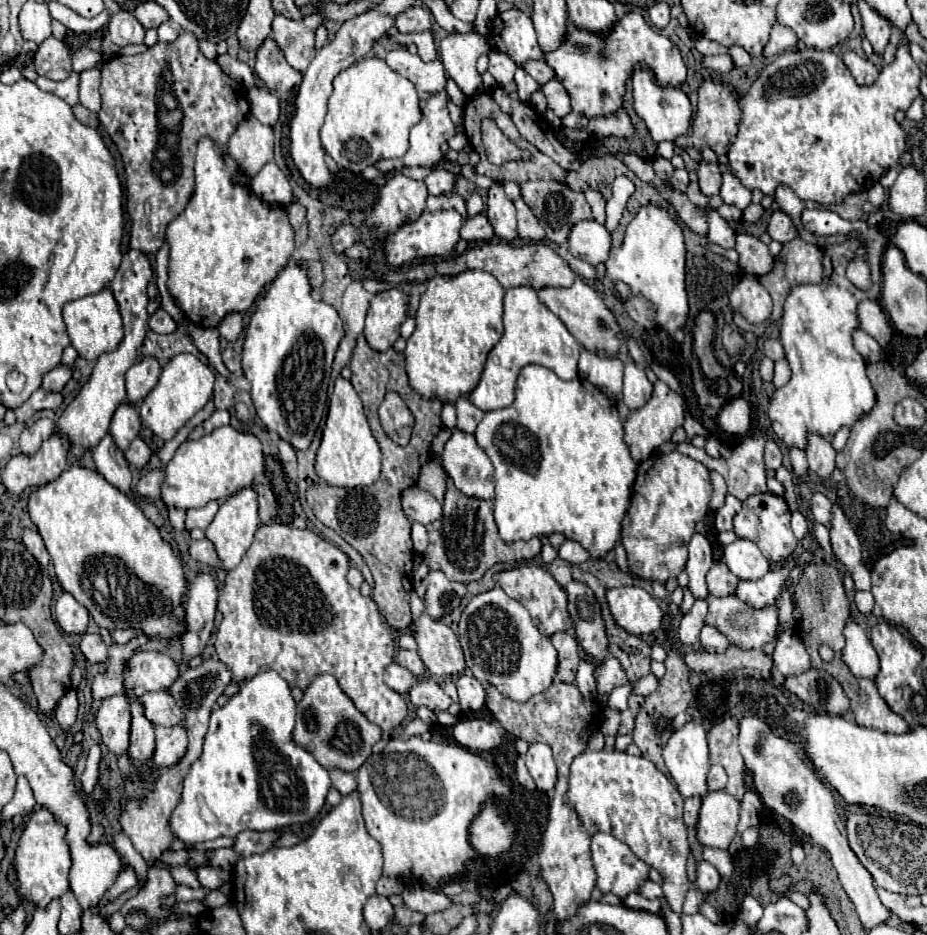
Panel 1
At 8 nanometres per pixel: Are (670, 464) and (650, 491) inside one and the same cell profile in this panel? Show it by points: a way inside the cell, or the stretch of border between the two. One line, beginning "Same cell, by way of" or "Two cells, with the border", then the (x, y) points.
Same cell, by way of (651, 475)

